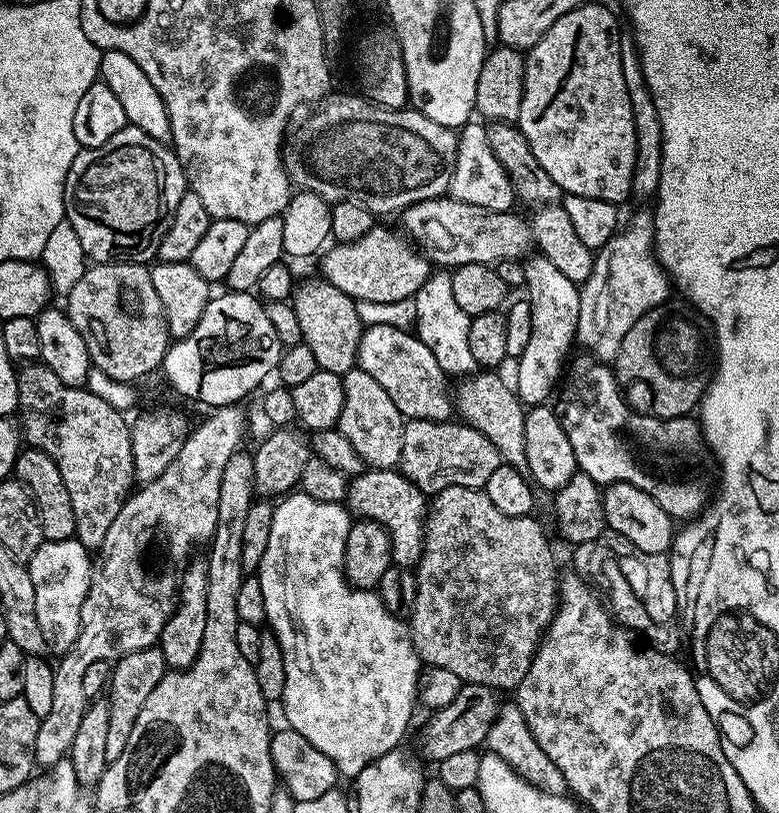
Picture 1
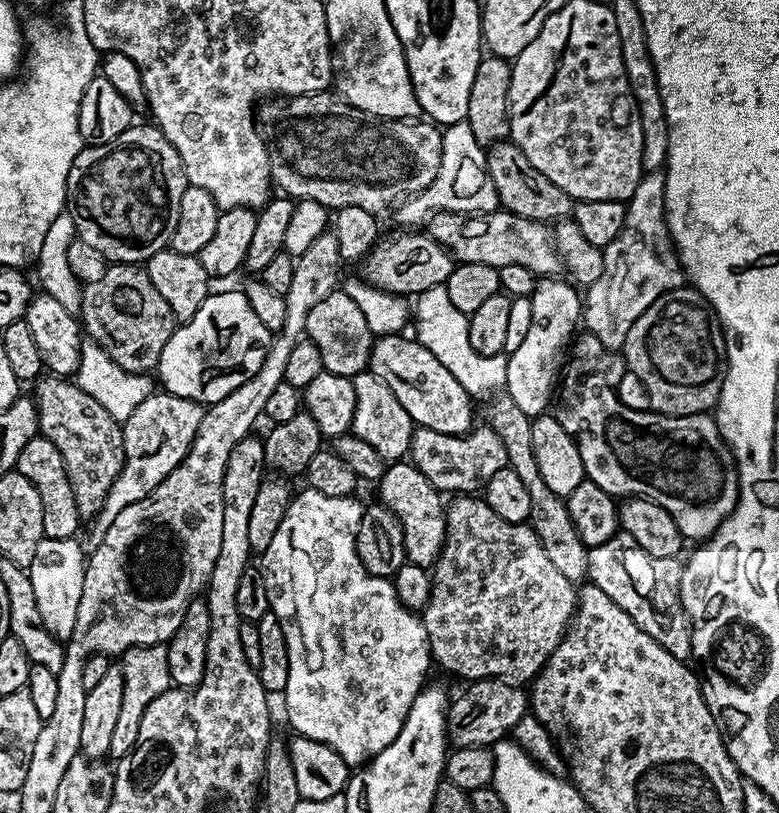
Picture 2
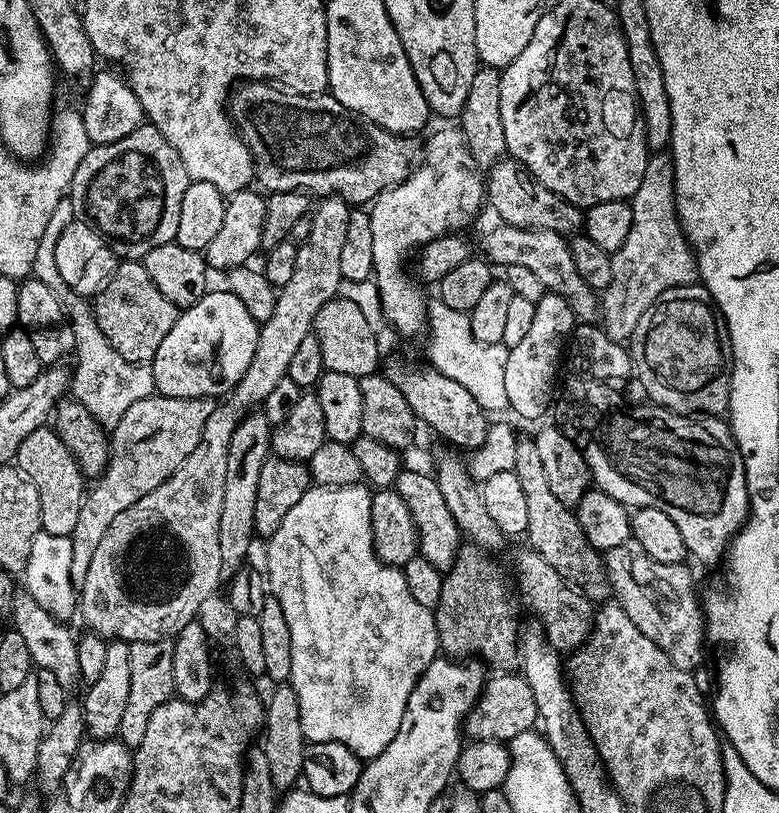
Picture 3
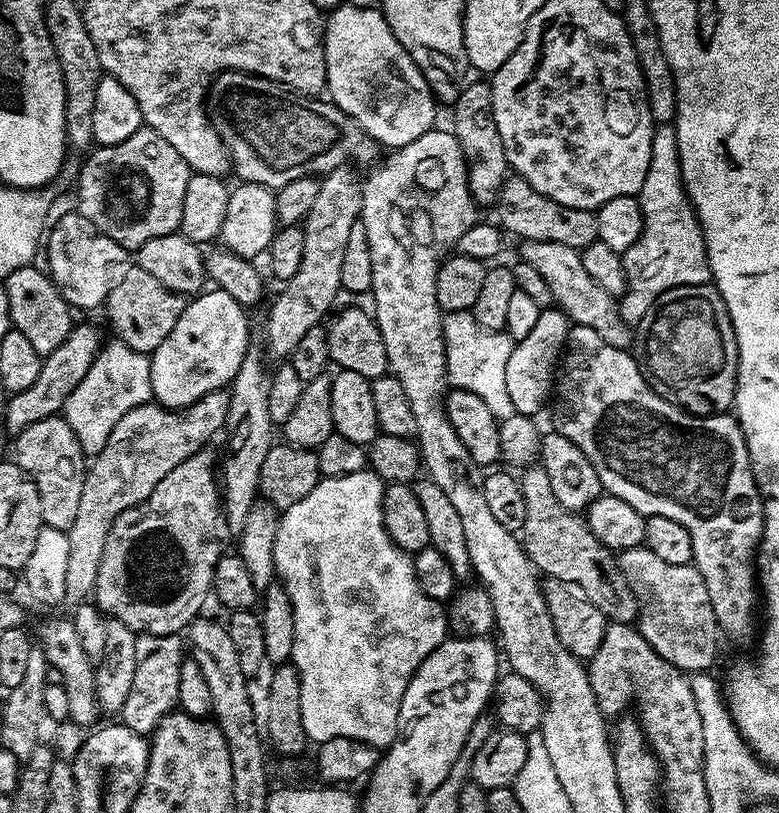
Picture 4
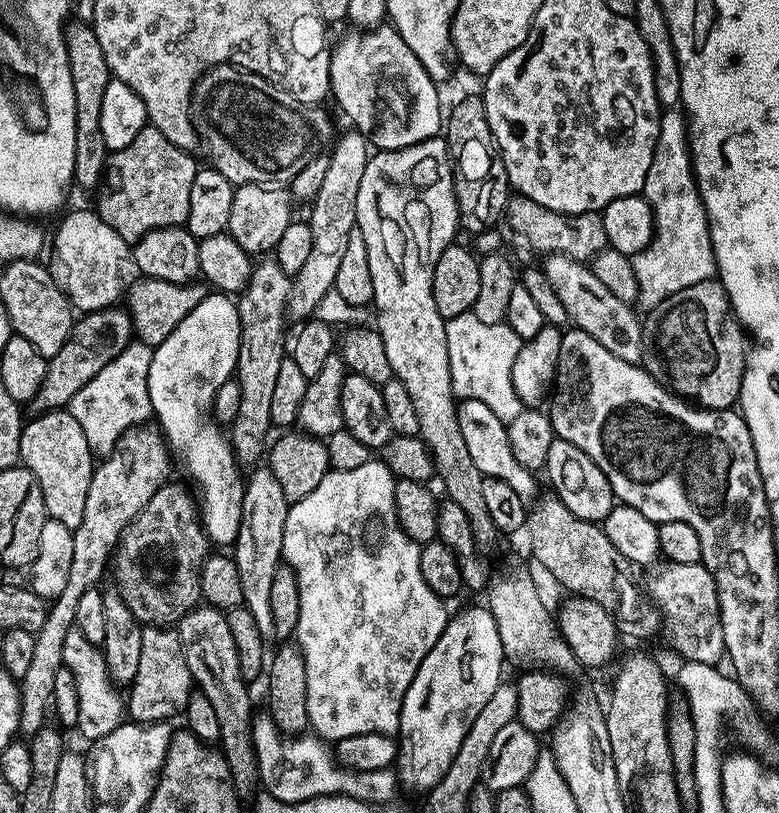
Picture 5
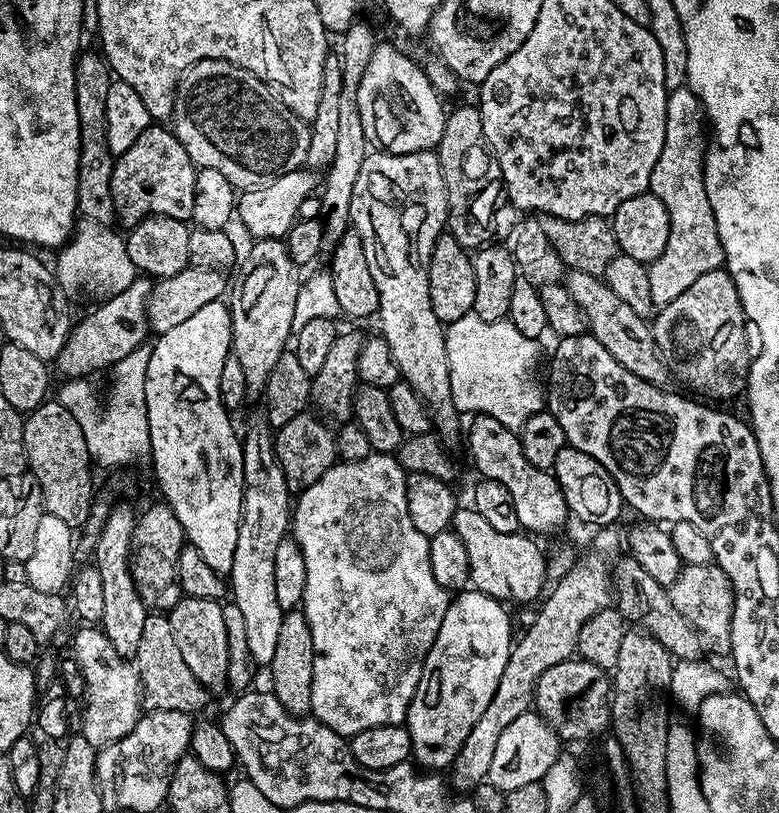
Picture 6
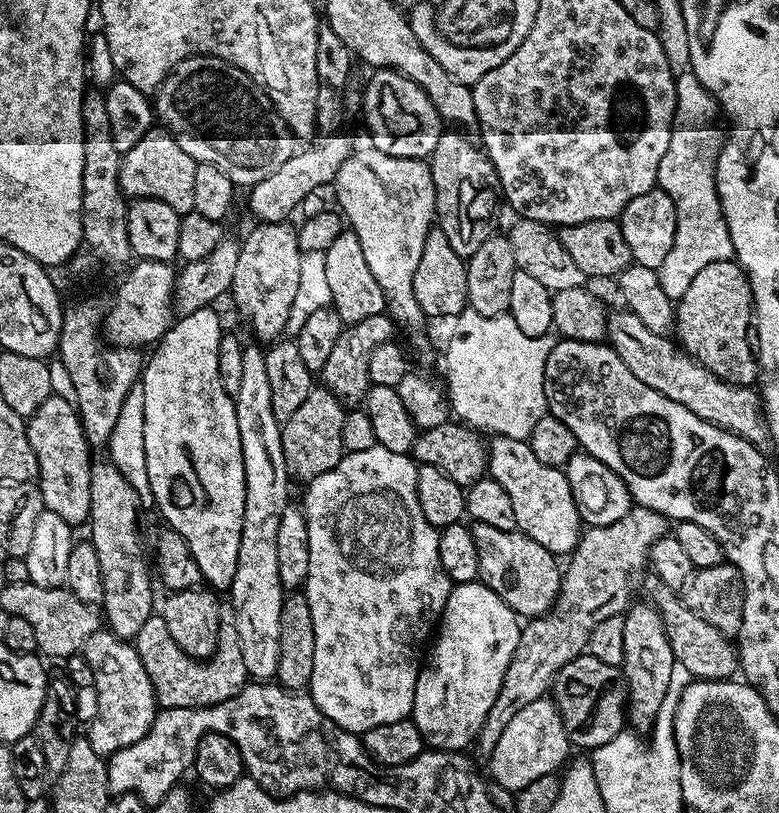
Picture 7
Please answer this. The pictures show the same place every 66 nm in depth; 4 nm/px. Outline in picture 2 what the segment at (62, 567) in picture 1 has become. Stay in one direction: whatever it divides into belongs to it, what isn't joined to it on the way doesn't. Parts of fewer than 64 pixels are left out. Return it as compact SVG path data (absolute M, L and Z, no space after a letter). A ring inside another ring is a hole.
M47 538L38 546L38 554L34 554L34 562L26 570L30 582L34 586L34 602L38 602L38 614L42 614L42 622L46 630L61 642L71 640L74 634L74 622L78 618L78 602L82 602L82 578L86 563L86 552L80 549L79 539L49 540Z

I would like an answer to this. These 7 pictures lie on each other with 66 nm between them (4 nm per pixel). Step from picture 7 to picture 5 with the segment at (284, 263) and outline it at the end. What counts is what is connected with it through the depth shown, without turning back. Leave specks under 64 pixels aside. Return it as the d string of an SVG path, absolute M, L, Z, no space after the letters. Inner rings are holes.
M264 258L252 269L244 291L236 300L238 322L240 323L240 345L234 378L240 387L238 412L230 425L230 443L237 464L252 466L265 455L268 428L273 427L270 418L270 401L277 380L278 370L286 358L286 336L284 320L288 310L288 299L293 277L287 276L275 259ZM232 431L232 432L231 432ZM268 436L268 437L267 437ZM264 439L265 444L264 444ZM256 460L256 461L255 461ZM248 464L248 465L247 465Z

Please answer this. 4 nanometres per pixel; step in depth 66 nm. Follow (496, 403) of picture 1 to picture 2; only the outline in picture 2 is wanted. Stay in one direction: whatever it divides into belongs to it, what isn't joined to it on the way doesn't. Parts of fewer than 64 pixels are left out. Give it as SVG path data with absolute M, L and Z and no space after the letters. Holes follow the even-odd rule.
M504 402L501 408L496 408L492 412L490 426L502 438L502 446L506 446L508 455L508 467L515 470L518 478L522 478L522 483L526 485L526 491L530 493L530 514L528 519L533 530L538 534L546 554L550 557L550 562L554 562L554 567L566 574L566 578L573 582L580 582L588 575L588 549L578 538L578 532L574 530L574 524L570 522L567 503L561 497L546 486L542 474L538 471L538 458L534 458L534 434L532 433L532 420L518 406L510 402Z

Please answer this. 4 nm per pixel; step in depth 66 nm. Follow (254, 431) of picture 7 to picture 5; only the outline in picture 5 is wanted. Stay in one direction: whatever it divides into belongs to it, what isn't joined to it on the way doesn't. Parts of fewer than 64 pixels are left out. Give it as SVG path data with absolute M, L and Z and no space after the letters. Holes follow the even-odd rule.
M256 466L247 473L242 498L242 522L236 535L234 559L238 566L238 578L242 582L243 607L248 608L247 615L256 624L261 637L273 635L272 615L270 614L270 586L274 579L274 570L282 562L282 534L286 530L286 514L290 502L282 494L282 486L266 466Z

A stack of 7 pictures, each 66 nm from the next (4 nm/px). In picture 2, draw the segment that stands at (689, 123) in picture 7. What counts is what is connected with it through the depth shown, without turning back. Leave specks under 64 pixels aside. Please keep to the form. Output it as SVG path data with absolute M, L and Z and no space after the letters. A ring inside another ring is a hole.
M648 170L643 173L634 190L634 194L626 202L624 210L624 229L602 251L604 254L604 269L593 284L587 285L586 304L596 308L596 320L600 323L598 335L605 342L623 342L626 334L630 334L630 326L642 318L651 304L665 292L681 287L685 283L686 276L682 271L682 265L674 251L671 236L668 235L668 223L664 220L664 178L665 173L660 170Z

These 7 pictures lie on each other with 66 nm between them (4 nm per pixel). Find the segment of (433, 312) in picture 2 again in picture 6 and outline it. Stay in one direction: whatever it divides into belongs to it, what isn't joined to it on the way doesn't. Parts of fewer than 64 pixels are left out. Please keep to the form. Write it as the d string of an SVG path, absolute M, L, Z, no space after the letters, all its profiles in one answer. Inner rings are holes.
M469 314L458 318L458 322L447 325L444 337L446 338L446 358L450 362L450 390L457 413L468 412L467 414L498 418L502 426L519 430L535 412L545 407L546 396L542 391L541 381L539 384L535 374L532 373L540 360L541 345L523 336L518 326L514 326L511 320L505 318L486 322L474 314Z

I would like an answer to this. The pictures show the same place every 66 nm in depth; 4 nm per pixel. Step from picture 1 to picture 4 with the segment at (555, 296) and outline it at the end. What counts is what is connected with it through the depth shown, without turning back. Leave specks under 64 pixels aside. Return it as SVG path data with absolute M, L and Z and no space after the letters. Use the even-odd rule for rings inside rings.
M553 306L540 311L538 323L530 329L530 334L526 334L526 338L513 343L510 362L506 362L506 390L510 393L512 411L515 415L536 418L543 408L545 411L554 392L558 365L568 343L569 327L568 317Z

